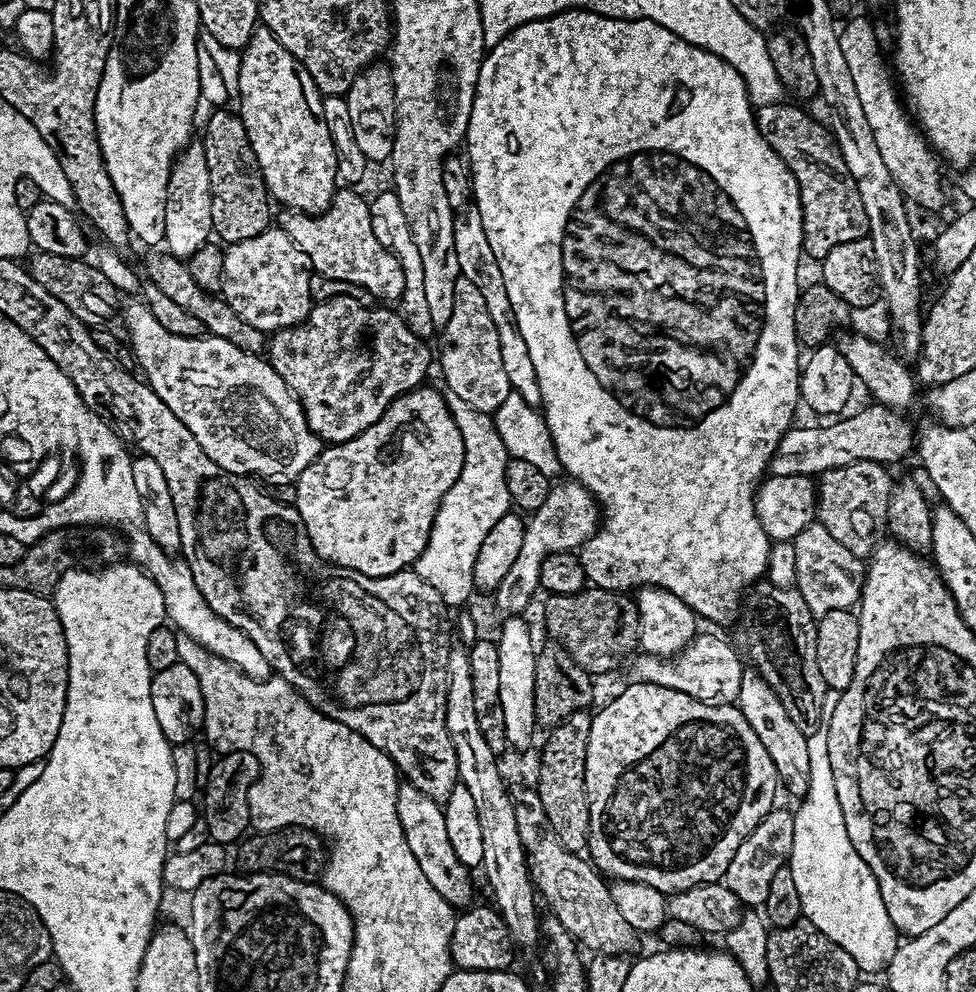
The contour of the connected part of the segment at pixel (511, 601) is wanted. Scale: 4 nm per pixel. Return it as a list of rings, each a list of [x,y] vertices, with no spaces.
[[[572,480],[566,481],[565,484],[557,483],[550,490],[546,502],[542,502],[542,506],[538,506],[538,510],[531,513],[526,525],[525,541],[522,544],[522,550],[519,551],[518,558],[514,561],[514,566],[511,566],[510,570],[507,571],[506,576],[502,578],[500,586],[494,592],[497,606],[502,611],[508,612],[504,614],[523,613],[520,611],[531,602],[532,595],[538,592],[540,588],[540,567],[547,556],[558,554],[559,552],[578,550],[594,535],[598,530],[598,524],[596,524],[596,500],[582,485],[575,484]]]

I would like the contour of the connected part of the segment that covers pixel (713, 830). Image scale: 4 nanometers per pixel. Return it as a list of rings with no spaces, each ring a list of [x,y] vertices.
[[[635,682],[629,685],[629,688],[622,689],[600,713],[592,716],[590,742],[586,746],[586,798],[590,806],[587,855],[596,871],[613,881],[642,882],[665,894],[690,890],[699,884],[723,881],[726,866],[730,866],[730,858],[734,858],[738,846],[742,846],[742,842],[754,830],[754,826],[758,826],[758,822],[762,822],[762,818],[766,818],[768,811],[777,803],[778,777],[774,770],[774,762],[770,762],[770,754],[766,754],[762,738],[754,734],[750,722],[746,722],[746,718],[735,704],[698,702],[690,698],[690,694],[682,694],[666,686]]]

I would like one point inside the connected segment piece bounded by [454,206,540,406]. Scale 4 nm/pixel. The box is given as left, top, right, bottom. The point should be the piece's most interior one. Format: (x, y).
(476, 260)

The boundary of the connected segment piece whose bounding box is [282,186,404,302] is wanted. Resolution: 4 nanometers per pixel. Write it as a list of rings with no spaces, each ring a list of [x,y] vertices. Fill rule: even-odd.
[[[344,186],[332,198],[332,204],[325,212],[285,211],[282,227],[286,234],[307,254],[313,269],[319,275],[331,280],[350,282],[362,286],[374,294],[377,301],[396,302],[404,293],[402,266],[398,258],[378,238],[374,238],[374,226],[370,222],[369,201],[363,200],[351,187]]]

